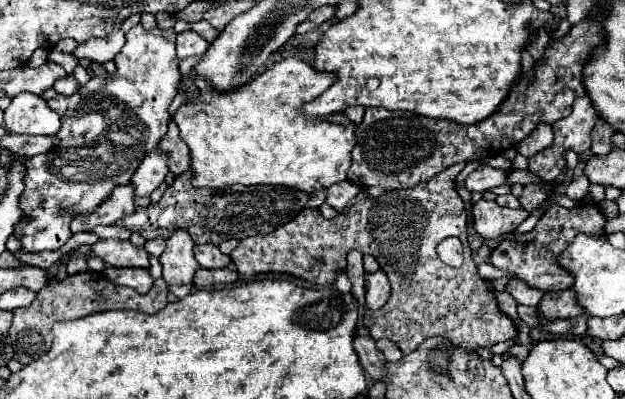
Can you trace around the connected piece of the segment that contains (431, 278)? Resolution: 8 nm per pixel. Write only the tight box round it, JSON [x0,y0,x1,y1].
[231,163,517,355]

